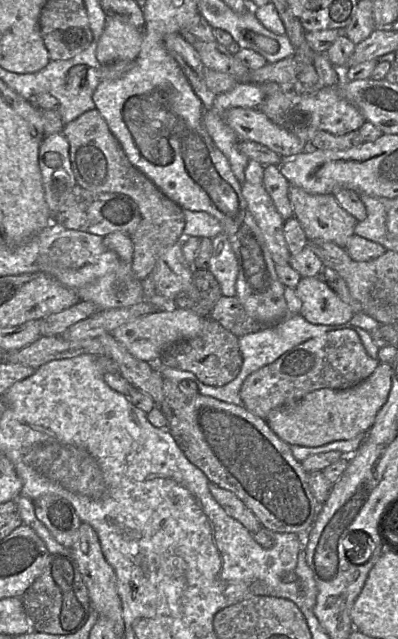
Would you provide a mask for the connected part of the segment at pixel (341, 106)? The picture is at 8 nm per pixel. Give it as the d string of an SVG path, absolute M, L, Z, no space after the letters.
M277 84L260 85L266 99L259 109L276 125L299 137L308 147L315 131L325 131L334 136L359 130L366 121L361 112L338 92L337 87L323 88L315 94L296 95Z

